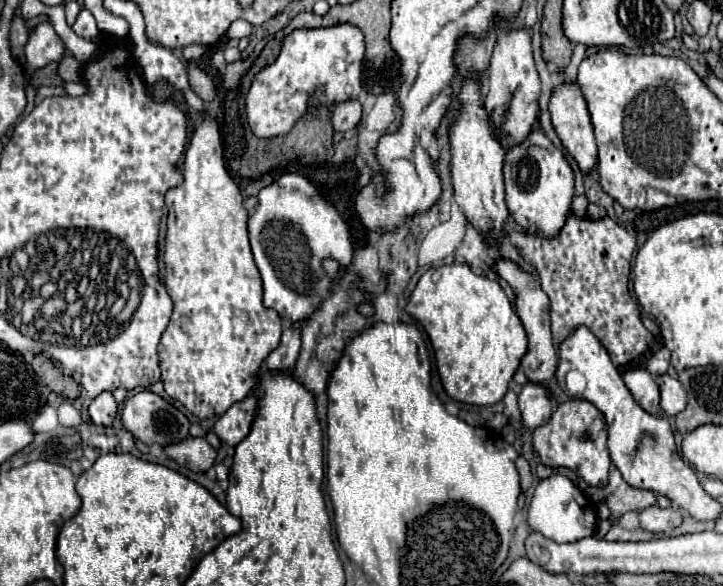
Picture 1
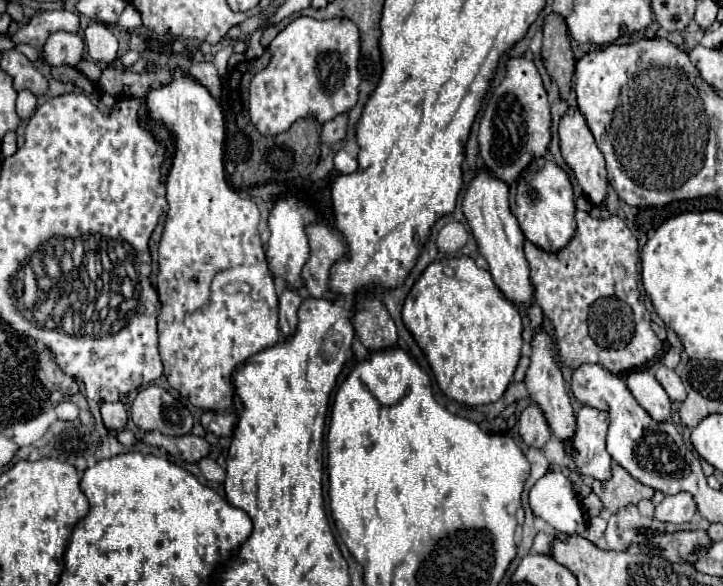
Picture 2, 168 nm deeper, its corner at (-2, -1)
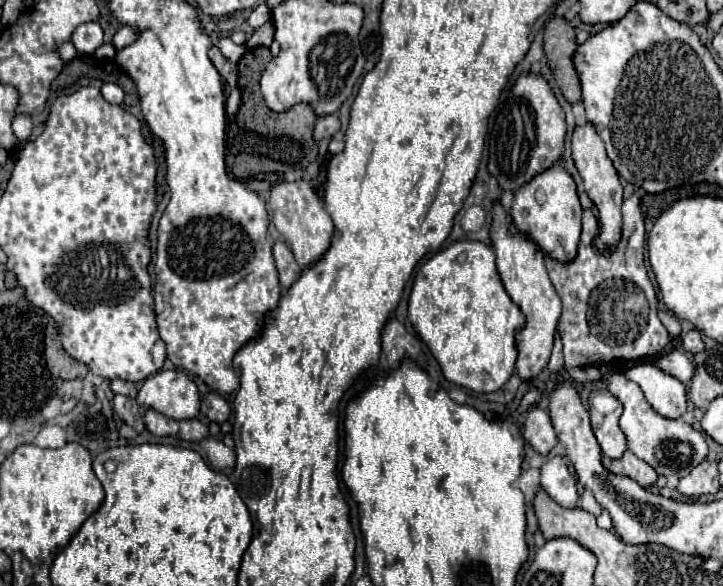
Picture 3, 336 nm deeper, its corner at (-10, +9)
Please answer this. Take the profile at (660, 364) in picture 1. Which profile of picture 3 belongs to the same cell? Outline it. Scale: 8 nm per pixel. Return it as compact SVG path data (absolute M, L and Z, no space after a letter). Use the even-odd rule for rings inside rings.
M692 329L688 331L684 337L682 337L682 347L684 351L688 353L698 353L704 349L704 343L702 343L702 333L698 329Z

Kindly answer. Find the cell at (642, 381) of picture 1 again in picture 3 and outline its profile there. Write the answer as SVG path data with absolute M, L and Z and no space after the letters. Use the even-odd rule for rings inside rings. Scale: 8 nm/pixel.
M642 361L624 373L640 385L648 403L656 413L668 419L678 419L686 411L686 389L676 379L648 361Z

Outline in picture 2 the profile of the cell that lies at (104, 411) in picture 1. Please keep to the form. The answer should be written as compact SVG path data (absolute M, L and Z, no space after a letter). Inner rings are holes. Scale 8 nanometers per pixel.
M116 401L116 403L102 403L100 405L100 413L102 413L102 421L108 429L112 431L122 431L126 427L128 415L126 415L126 407L124 403Z

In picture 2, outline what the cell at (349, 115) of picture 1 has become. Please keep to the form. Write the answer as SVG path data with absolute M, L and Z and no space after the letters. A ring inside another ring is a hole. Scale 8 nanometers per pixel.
M346 113L338 115L336 119L326 121L322 125L322 133L320 133L322 143L332 145L332 143L338 143L340 139L344 139L344 135L346 135L346 123L348 123L348 115Z

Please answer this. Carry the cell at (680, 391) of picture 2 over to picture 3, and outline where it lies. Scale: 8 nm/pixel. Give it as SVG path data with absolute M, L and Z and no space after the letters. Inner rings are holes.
M674 349L668 355L664 355L658 361L658 367L682 383L688 383L694 377L694 367L692 367L690 359L686 357L686 353L680 349Z

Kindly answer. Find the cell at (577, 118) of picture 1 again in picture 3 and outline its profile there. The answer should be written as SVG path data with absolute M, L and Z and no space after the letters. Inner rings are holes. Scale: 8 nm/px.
M584 123L584 125L578 125L574 129L574 135L572 135L572 159L576 163L576 169L578 169L580 177L584 179L584 187L586 187L588 197L598 207L598 221L600 221L602 229L600 229L600 235L596 239L596 247L598 249L614 247L618 243L620 225L622 225L622 215L620 215L622 185L620 185L620 177L618 177L612 161L606 155L604 141L600 139L600 135L596 133L592 123Z

